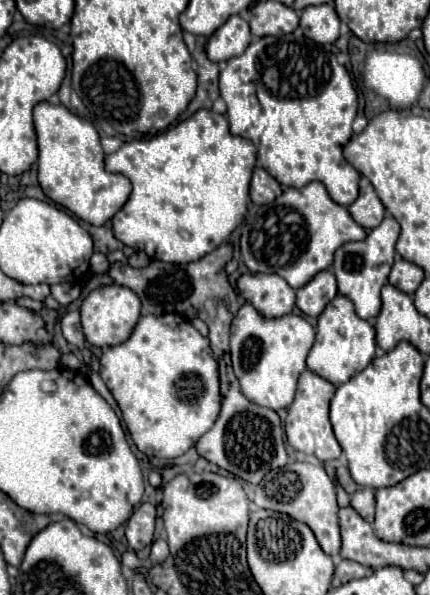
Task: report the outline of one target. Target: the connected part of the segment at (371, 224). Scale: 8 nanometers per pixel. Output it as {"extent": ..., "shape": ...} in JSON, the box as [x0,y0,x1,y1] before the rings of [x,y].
{"extent":[347,176,385,230],"shape":[[[361,176],[359,198],[347,210],[351,212],[351,216],[357,224],[361,224],[363,228],[369,228],[369,230],[379,226],[381,220],[385,218],[385,206],[365,176]]]}

